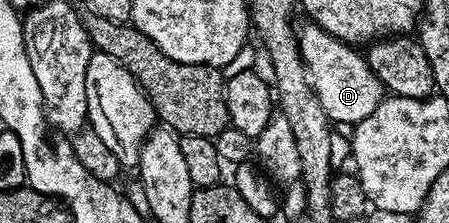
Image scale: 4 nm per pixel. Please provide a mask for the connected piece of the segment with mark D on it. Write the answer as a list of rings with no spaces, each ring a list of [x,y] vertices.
[[[308,21],[305,24],[305,27],[301,26],[298,31],[300,55],[304,58],[304,65],[308,69],[308,78],[312,81],[312,88],[322,109],[333,124],[349,123],[349,125],[355,125],[361,123],[366,117],[370,117],[370,113],[374,113],[374,109],[378,109],[380,102],[385,99],[386,92],[382,81],[378,81],[378,77],[374,77],[367,58],[361,52],[359,55],[356,52],[359,50],[353,44],[344,43],[338,37],[326,33],[326,29],[322,29],[316,23]]]

